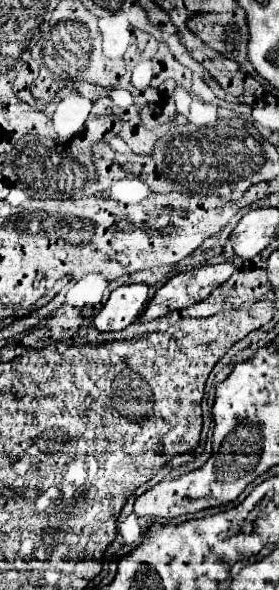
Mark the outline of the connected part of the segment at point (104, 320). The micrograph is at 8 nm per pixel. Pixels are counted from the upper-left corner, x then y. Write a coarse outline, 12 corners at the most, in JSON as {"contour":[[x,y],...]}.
{"contour":[[118,286],[94,316],[100,332],[124,330],[148,306],[150,286]]}

